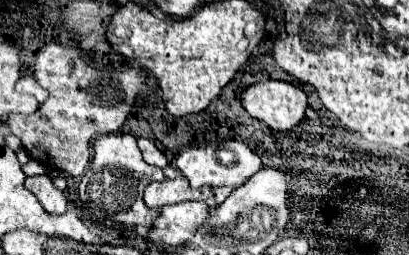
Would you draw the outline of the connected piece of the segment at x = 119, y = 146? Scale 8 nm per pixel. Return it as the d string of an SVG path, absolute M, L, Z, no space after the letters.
M132 134L100 136L94 140L94 158L80 178L78 198L98 218L110 218L126 226L150 228L152 220L158 216L158 210L148 208L142 202L142 194L150 182L158 182L164 178L166 176L160 168L150 166L142 160L136 138Z

